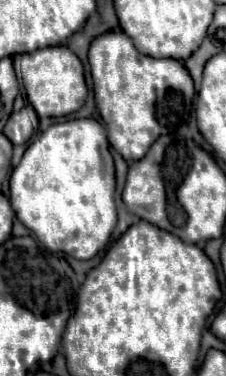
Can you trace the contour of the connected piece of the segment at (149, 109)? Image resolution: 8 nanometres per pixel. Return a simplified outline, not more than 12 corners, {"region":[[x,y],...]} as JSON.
{"region":[[114,29],[88,51],[110,145],[138,161],[188,119],[176,59]]}

